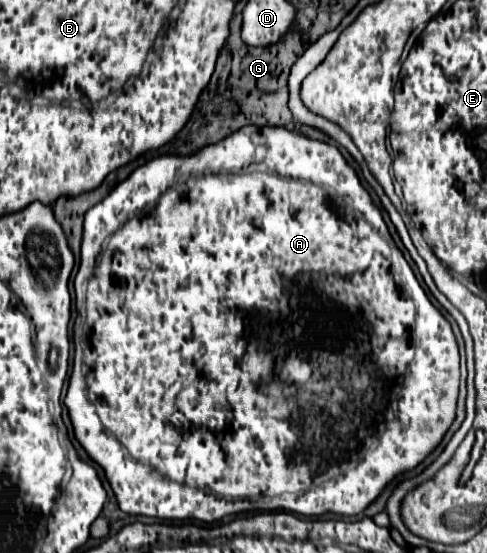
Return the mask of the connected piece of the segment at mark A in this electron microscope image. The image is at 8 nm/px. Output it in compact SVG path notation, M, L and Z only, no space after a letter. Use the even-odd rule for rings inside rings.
M246 126L230 134L222 142L198 150L192 156L158 156L134 170L100 204L86 212L80 250L82 258L74 280L78 312L74 322L74 338L88 334L92 352L84 358L88 366L86 382L82 382L82 358L74 358L64 406L68 408L76 440L86 450L90 460L104 468L106 480L110 482L118 506L126 514L162 520L192 518L208 524L222 520L222 516L250 510L286 510L304 516L354 516L364 512L396 476L410 472L420 462L424 462L424 458L434 452L434 448L440 444L442 436L456 418L460 360L458 344L452 334L450 322L430 302L410 265L393 241L380 210L360 184L354 168L348 166L340 150L332 144L310 140L282 126ZM250 168L258 168L268 174L254 172ZM193 174L194 178L185 180ZM408 348L414 350L414 356L410 360Z

